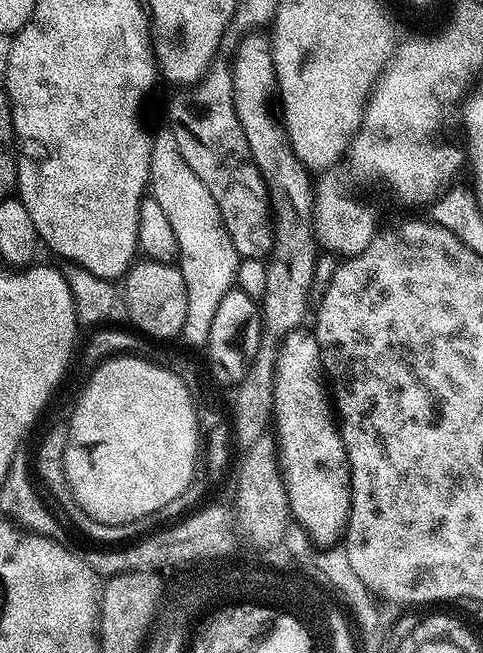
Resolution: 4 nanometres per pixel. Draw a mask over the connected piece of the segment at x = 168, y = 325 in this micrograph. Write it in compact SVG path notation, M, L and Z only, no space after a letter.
M147 258L137 259L122 280L122 304L128 307L129 318L137 324L135 327L145 337L167 342L171 336L179 337L184 331L186 278L182 278L175 263Z

